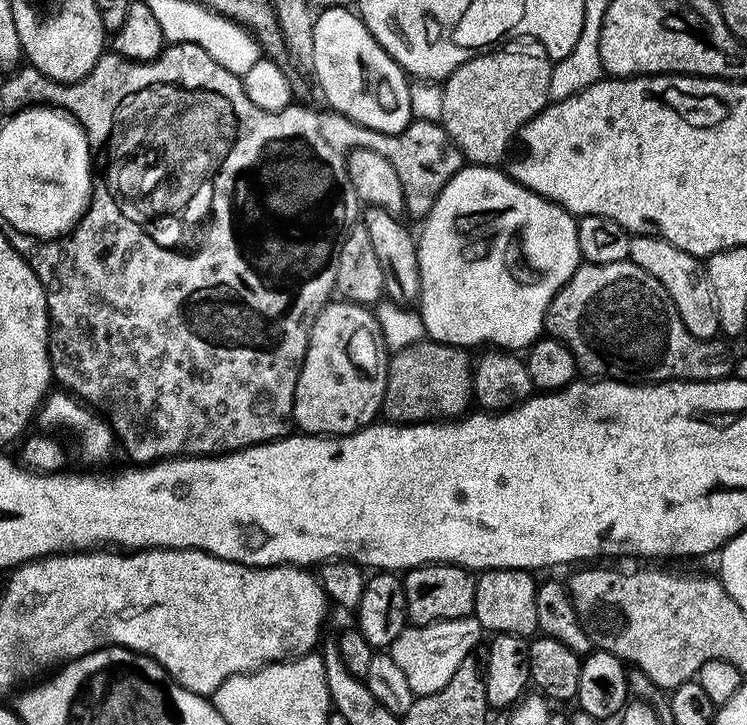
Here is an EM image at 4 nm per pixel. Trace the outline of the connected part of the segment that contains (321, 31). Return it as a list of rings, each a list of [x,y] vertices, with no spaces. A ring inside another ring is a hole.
[[[332,6],[317,13],[313,75],[333,111],[376,132],[400,133],[413,119],[409,77],[370,34],[359,15],[350,11],[349,7]]]

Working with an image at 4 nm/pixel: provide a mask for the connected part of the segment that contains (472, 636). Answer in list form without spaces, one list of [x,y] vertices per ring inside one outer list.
[[[473,615],[460,616],[456,620],[440,620],[436,624],[409,626],[398,634],[390,653],[409,682],[414,696],[425,696],[446,687],[450,678],[454,678],[454,670],[458,670],[467,656],[477,651],[475,648],[480,635],[481,626]]]

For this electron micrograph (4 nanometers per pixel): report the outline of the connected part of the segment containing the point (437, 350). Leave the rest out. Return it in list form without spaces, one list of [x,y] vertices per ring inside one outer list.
[[[421,342],[397,351],[388,361],[388,385],[384,395],[383,415],[397,424],[418,424],[424,422],[443,422],[459,418],[469,411],[468,403],[474,400],[472,390],[472,370],[474,360],[465,349],[452,344]]]

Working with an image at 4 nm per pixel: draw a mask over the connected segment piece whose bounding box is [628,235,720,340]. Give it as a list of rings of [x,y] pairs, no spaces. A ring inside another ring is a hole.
[[[633,235],[628,259],[646,270],[646,274],[658,278],[662,286],[666,286],[666,294],[670,294],[686,330],[690,330],[694,338],[710,340],[720,332],[718,306],[714,306],[714,290],[701,257],[692,256],[686,250],[678,250],[678,246],[666,242],[661,236]]]

